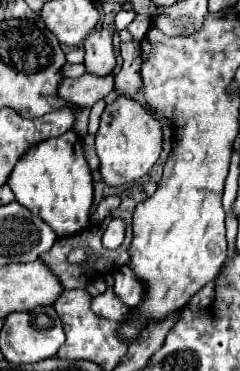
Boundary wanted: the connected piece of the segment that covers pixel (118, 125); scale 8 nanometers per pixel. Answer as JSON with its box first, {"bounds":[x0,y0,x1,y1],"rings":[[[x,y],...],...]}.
{"bounds":[96,97,162,185],"rings":[[[118,97],[106,105],[100,127],[96,131],[96,153],[100,157],[102,179],[112,185],[126,185],[144,177],[150,167],[158,161],[162,151],[162,119],[150,107],[130,97]]]}

